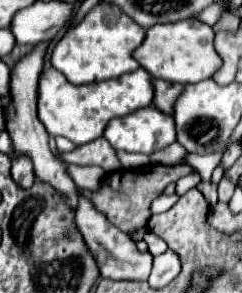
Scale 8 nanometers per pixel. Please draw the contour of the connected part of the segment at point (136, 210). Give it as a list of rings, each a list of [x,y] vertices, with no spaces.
[[[147,165],[147,167],[139,167],[139,169],[119,169],[111,175],[105,177],[103,185],[99,191],[91,193],[91,191],[83,191],[85,197],[89,197],[93,201],[93,205],[107,215],[107,219],[121,231],[131,233],[133,229],[145,227],[149,221],[149,205],[155,197],[161,195],[161,191],[169,185],[169,183],[177,183],[181,177],[191,175],[195,169],[189,165],[179,165],[179,167],[169,167],[169,165]]]

